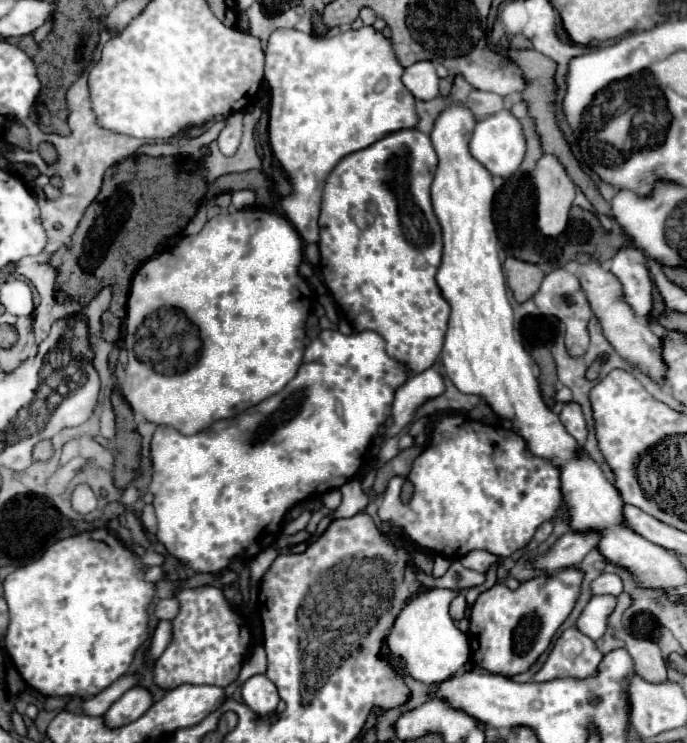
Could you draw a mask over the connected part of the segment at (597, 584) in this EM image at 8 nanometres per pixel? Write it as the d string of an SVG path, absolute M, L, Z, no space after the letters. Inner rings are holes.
M602 572L590 584L590 592L592 592L592 596L598 596L598 594L614 594L614 596L618 596L622 592L622 578L618 574L612 574L612 572Z

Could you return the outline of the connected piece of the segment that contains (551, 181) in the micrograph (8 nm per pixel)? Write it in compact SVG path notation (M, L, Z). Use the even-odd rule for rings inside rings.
M548 154L538 160L532 176L538 190L538 230L544 236L558 236L566 228L576 186L562 164Z

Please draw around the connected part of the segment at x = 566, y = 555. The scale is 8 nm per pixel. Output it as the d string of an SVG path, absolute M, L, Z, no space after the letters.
M572 530L564 534L548 554L538 556L530 566L534 568L544 568L548 572L558 572L562 568L576 566L582 562L582 558L600 542L602 534L598 530Z

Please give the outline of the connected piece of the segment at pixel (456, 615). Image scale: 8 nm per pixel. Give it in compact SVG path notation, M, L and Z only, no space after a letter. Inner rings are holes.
M458 594L458 596L452 600L450 616L452 616L454 620L460 620L460 618L464 618L464 614L466 614L466 598L464 598L462 594Z

